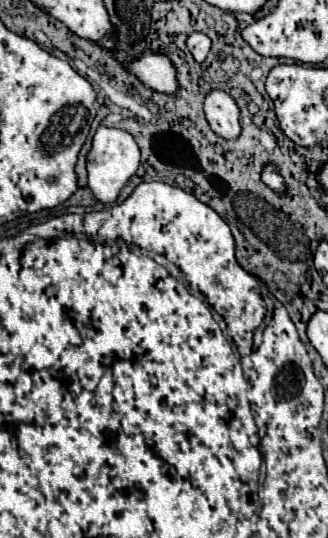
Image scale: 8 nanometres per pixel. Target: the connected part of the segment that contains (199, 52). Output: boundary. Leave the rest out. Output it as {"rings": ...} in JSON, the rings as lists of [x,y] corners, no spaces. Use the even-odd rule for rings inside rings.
{"rings":[[[191,33],[187,37],[187,49],[191,51],[191,55],[195,57],[197,63],[203,63],[211,49],[211,39],[205,33]]]}

